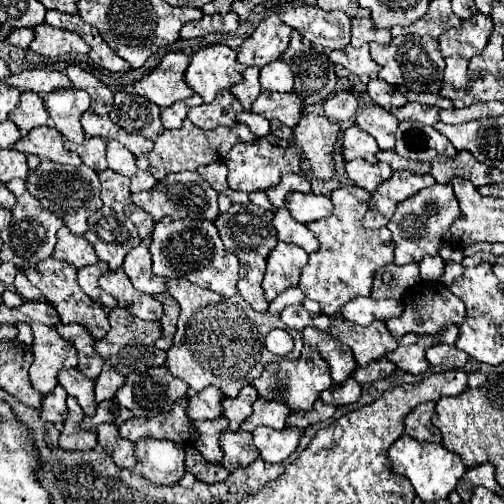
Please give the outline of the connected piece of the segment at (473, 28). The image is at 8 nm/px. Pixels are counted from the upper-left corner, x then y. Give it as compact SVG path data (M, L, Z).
M474 13L470 19L462 23L462 27L440 35L438 43L440 43L442 57L446 59L452 55L460 55L460 57L472 59L480 55L488 43L492 29L494 29L494 23L490 17Z

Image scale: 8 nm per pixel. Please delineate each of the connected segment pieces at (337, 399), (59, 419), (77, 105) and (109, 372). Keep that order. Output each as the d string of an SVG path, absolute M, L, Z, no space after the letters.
M352 377L346 379L344 383L340 385L332 385L328 391L324 391L320 395L320 399L324 403L330 403L330 405L350 405L350 403L356 403L360 399L360 383L356 383Z
M58 385L52 393L48 393L42 401L42 419L46 423L54 423L54 425L62 425L66 415L68 415L68 409L66 409L66 391L62 385Z
M60 89L44 95L44 105L54 121L54 127L62 133L66 141L82 143L84 131L80 125L80 117L90 109L90 95L80 89Z
M104 361L102 373L96 379L96 403L104 401L104 399L112 399L116 389L122 387L122 383L124 383L124 375L114 371L114 367L108 361Z

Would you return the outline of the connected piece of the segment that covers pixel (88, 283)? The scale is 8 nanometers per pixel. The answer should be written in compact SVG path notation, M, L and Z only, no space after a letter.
M96 263L96 265L82 267L82 269L78 269L78 283L86 291L88 297L92 297L94 301L102 303L106 309L112 309L112 307L118 305L118 301L112 295L108 295L104 289L100 289L100 285L98 285L98 277L104 271L108 271L106 263Z

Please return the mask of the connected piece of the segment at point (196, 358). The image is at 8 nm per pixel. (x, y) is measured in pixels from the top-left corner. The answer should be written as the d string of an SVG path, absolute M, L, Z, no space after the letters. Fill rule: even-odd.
M170 279L168 281L168 293L180 303L182 311L178 317L178 331L174 335L174 345L168 351L166 367L172 375L184 379L194 391L202 391L208 385L220 387L226 397L236 397L242 387L250 385L264 369L266 363L280 361L282 357L276 357L268 353L264 339L266 335L278 327L286 329L294 337L294 351L286 359L298 359L302 351L302 333L288 329L278 315L256 313L252 307L240 297L222 297L214 291L202 289L194 283L188 283L186 279Z

